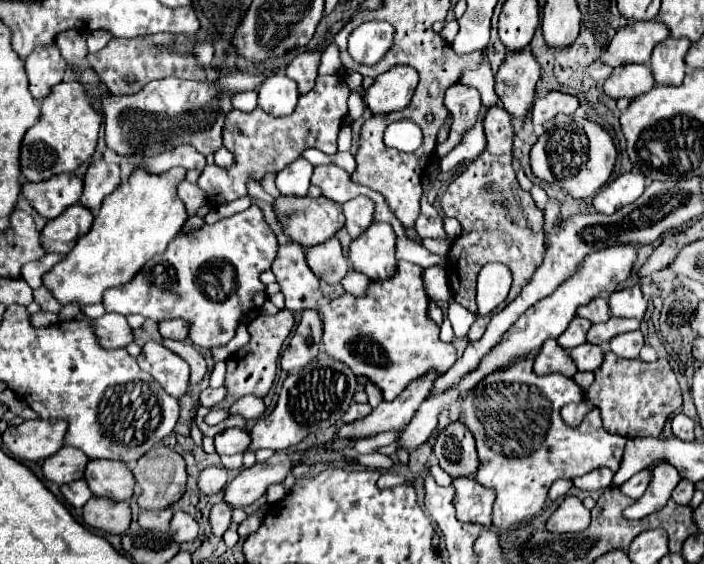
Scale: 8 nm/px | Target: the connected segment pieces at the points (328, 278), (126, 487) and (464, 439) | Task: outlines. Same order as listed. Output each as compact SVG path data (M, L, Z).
M336 237L310 247L306 251L306 263L310 265L310 271L318 279L322 279L330 285L340 283L348 273L348 259L342 253L340 241Z
M96 459L86 467L86 485L96 497L110 497L114 501L128 501L134 489L132 471L120 461Z
M460 421L446 425L446 429L438 435L434 455L452 479L474 475L478 469L474 437L470 437L470 431Z

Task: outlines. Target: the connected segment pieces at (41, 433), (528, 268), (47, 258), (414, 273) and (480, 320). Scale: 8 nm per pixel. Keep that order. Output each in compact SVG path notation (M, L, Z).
M24 421L16 427L8 427L2 433L2 443L8 451L26 461L42 461L56 453L64 445L68 423L66 421Z
M494 105L484 115L484 133L486 133L486 149L466 167L462 175L458 175L448 189L444 191L440 203L446 217L454 217L462 225L462 235L452 241L452 249L448 253L448 281L454 293L454 301L466 307L470 313L476 313L476 275L484 267L484 263L500 261L510 267L514 273L514 283L510 295L504 305L514 301L520 289L532 279L534 271L542 263L546 253L544 247L544 231L542 221L544 213L534 205L530 193L522 191L512 169L512 121L506 109Z
M50 253L50 255L44 255L44 257L38 259L38 261L32 261L32 263L22 265L22 279L24 279L32 289L42 287L42 275L44 275L46 271L50 271L60 259L62 259L62 255Z
M398 261L398 271L394 277L386 281L372 281L368 285L366 297L354 297L350 293L344 293L328 303L324 303L318 311L322 313L324 321L324 335L322 345L328 355L334 359L346 363L354 375L368 377L374 385L382 389L382 395L386 391L386 401L394 401L414 379L424 377L430 371L438 371L438 375L444 375L454 363L456 363L456 349L452 343L442 343L438 333L440 329L434 325L434 321L428 317L428 295L422 285L422 273L424 267L408 261Z
M498 305L498 307L496 307L490 315L486 315L486 317L476 317L476 321L472 323L472 327L470 327L470 331L468 331L468 339L470 339L470 341L476 341L476 339L480 339L480 337L484 335L484 331L486 331L486 325L488 325L490 317L492 317L500 307L504 307L504 305Z

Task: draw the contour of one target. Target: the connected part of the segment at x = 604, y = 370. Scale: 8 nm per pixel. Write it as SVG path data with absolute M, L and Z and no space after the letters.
M606 351L604 363L594 371L596 379L586 397L602 411L604 429L622 437L660 437L666 419L682 407L678 379L668 359L644 363L640 359L620 359Z

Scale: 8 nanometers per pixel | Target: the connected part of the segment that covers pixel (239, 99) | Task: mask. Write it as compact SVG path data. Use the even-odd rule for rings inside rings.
M242 91L232 95L232 107L240 111L252 111L256 107L256 91Z

